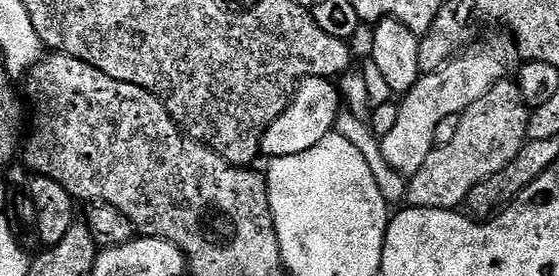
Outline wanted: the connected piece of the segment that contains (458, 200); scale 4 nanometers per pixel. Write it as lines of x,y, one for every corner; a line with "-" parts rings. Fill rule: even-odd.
515,81
494,84
482,100
470,104
470,108
460,115
454,140
432,150
430,156
426,156
426,164
422,164
422,168
408,178
407,205
439,210
463,207
474,187
494,176
494,172
502,172
502,168
506,168
506,164
510,164
524,143
529,141
529,113
530,108
522,100
522,92

